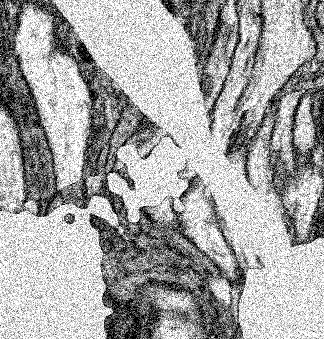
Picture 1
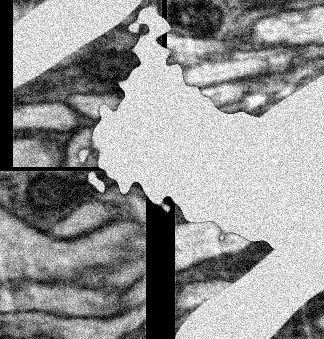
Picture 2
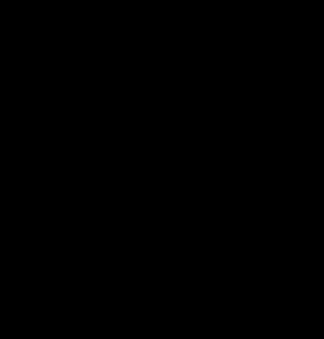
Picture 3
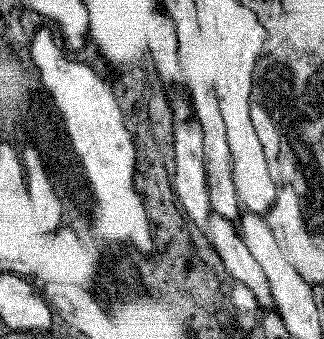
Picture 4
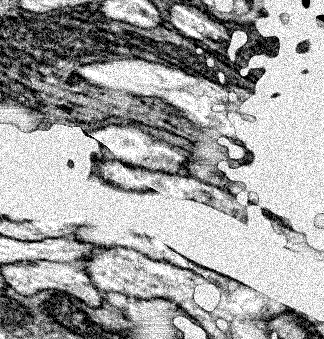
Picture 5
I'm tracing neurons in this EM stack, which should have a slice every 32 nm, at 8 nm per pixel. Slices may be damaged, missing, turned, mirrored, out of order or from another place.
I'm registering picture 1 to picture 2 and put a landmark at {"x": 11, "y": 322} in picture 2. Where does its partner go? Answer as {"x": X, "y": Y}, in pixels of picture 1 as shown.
{"x": 224, "y": 56}

